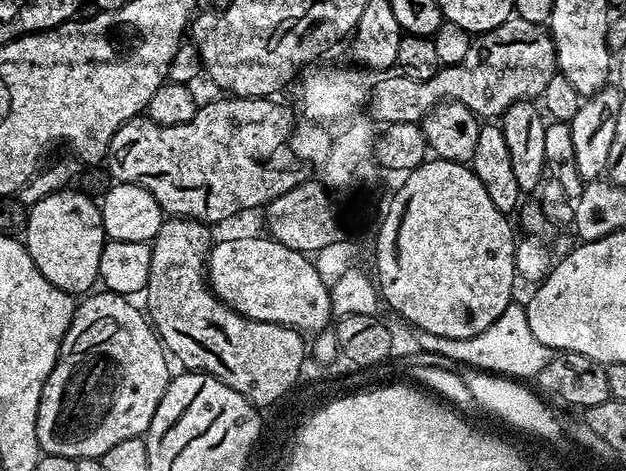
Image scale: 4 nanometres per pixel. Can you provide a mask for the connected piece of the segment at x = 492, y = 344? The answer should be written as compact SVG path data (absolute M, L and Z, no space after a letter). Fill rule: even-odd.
M512 301L506 306L505 312L476 336L466 338L434 336L433 333L418 332L418 338L422 351L434 354L441 359L458 362L460 366L482 370L484 373L494 373L517 380L535 379L540 370L548 362L552 361L556 352L542 344L534 332L530 330L527 309L523 303ZM444 357L444 358L443 358ZM530 378L530 379L528 379Z

